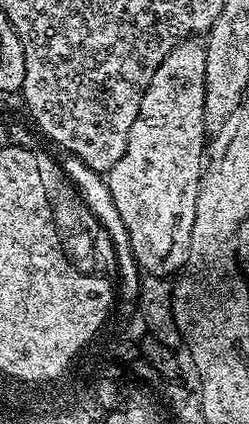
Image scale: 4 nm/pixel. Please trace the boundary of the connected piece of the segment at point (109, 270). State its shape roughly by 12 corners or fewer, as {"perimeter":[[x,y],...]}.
{"perimeter":[[57,160],[36,163],[56,246],[72,271],[115,288],[109,235]]}

